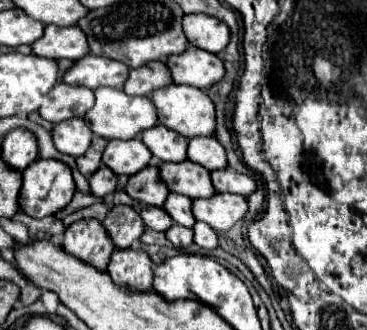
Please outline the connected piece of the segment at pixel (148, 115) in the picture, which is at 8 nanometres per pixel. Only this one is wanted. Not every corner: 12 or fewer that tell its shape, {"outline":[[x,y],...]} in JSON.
{"outline":[[97,88],[85,114],[97,136],[129,140],[159,122],[149,98]]}

